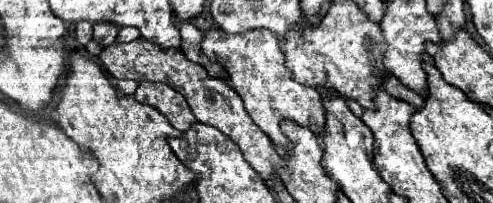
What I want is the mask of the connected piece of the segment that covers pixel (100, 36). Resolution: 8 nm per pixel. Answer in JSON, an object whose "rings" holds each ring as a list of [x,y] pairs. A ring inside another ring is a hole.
{"rings":[[[94,23],[94,39],[100,41],[100,45],[112,45],[116,41],[116,35],[118,35],[118,27],[112,25],[112,23]]]}

